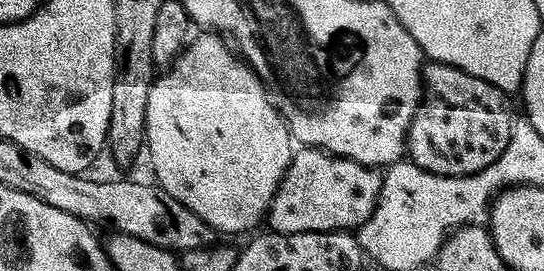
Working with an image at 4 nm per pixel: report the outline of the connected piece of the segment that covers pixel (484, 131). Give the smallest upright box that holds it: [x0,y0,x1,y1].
[406,61,516,178]

